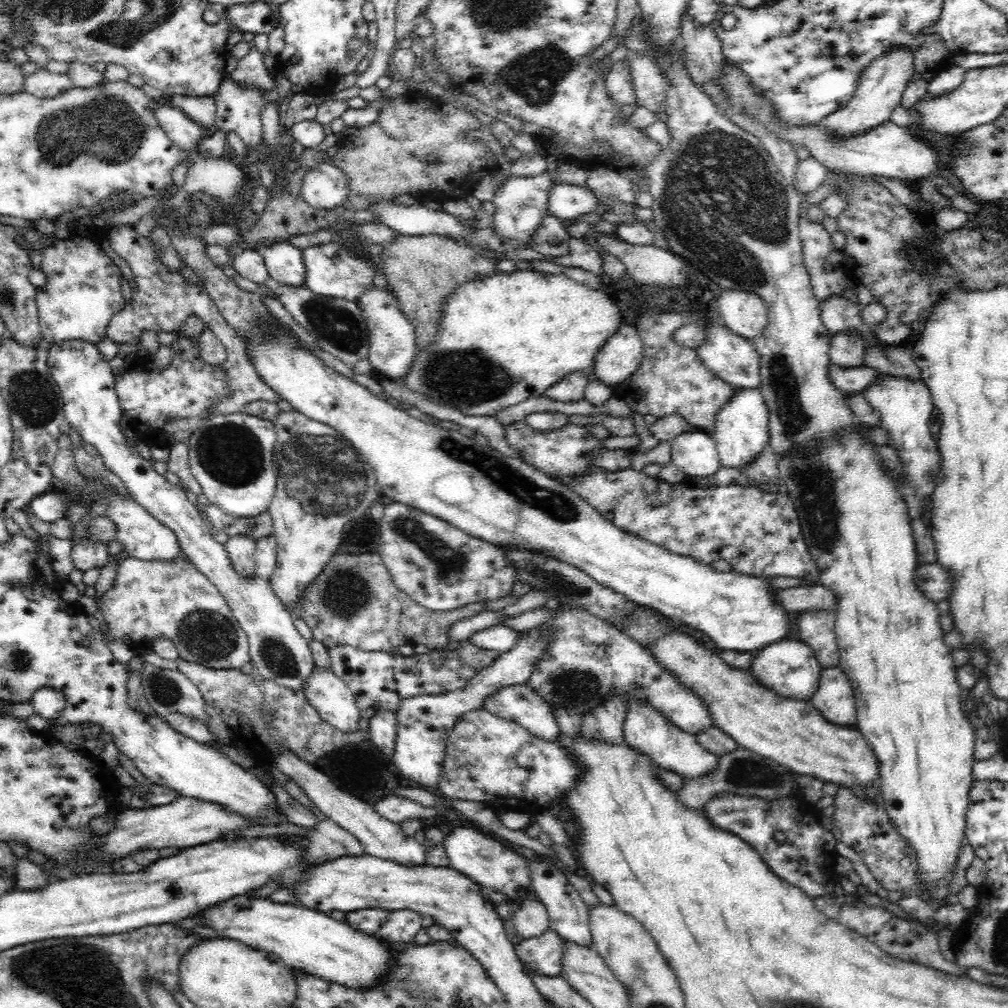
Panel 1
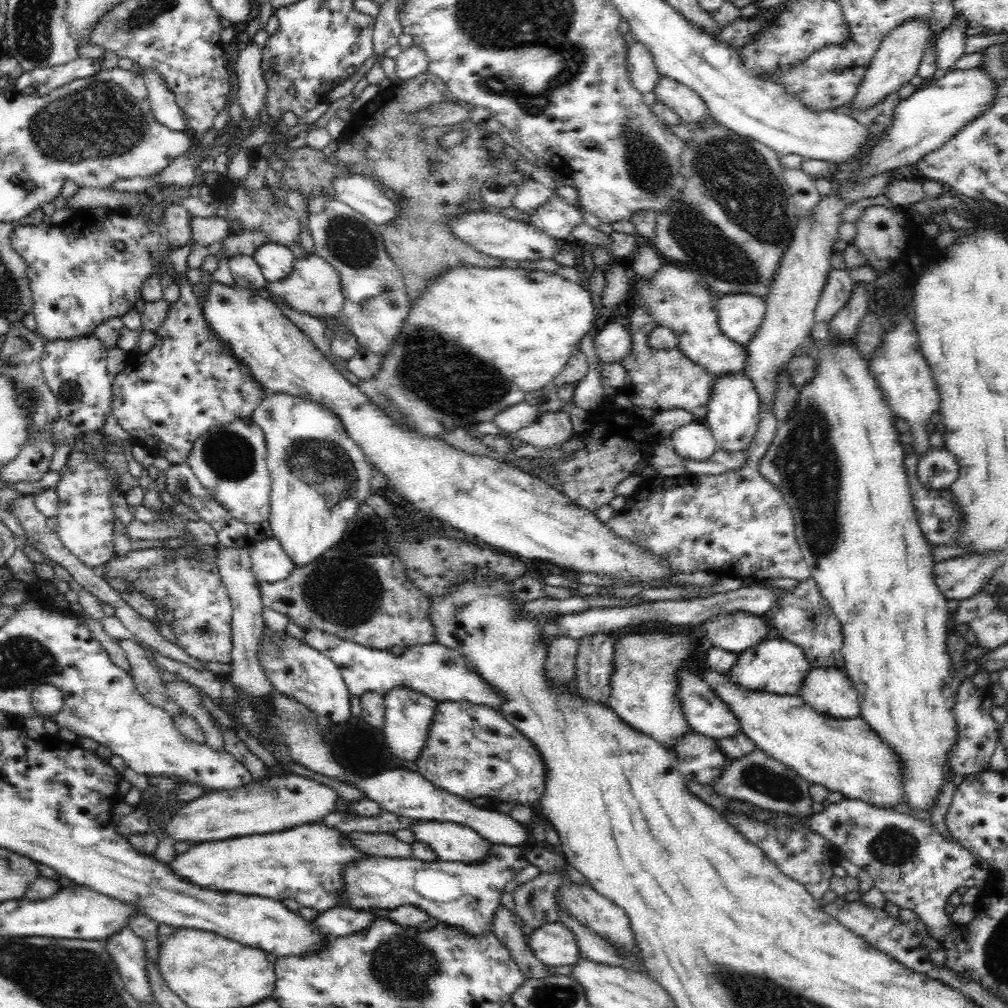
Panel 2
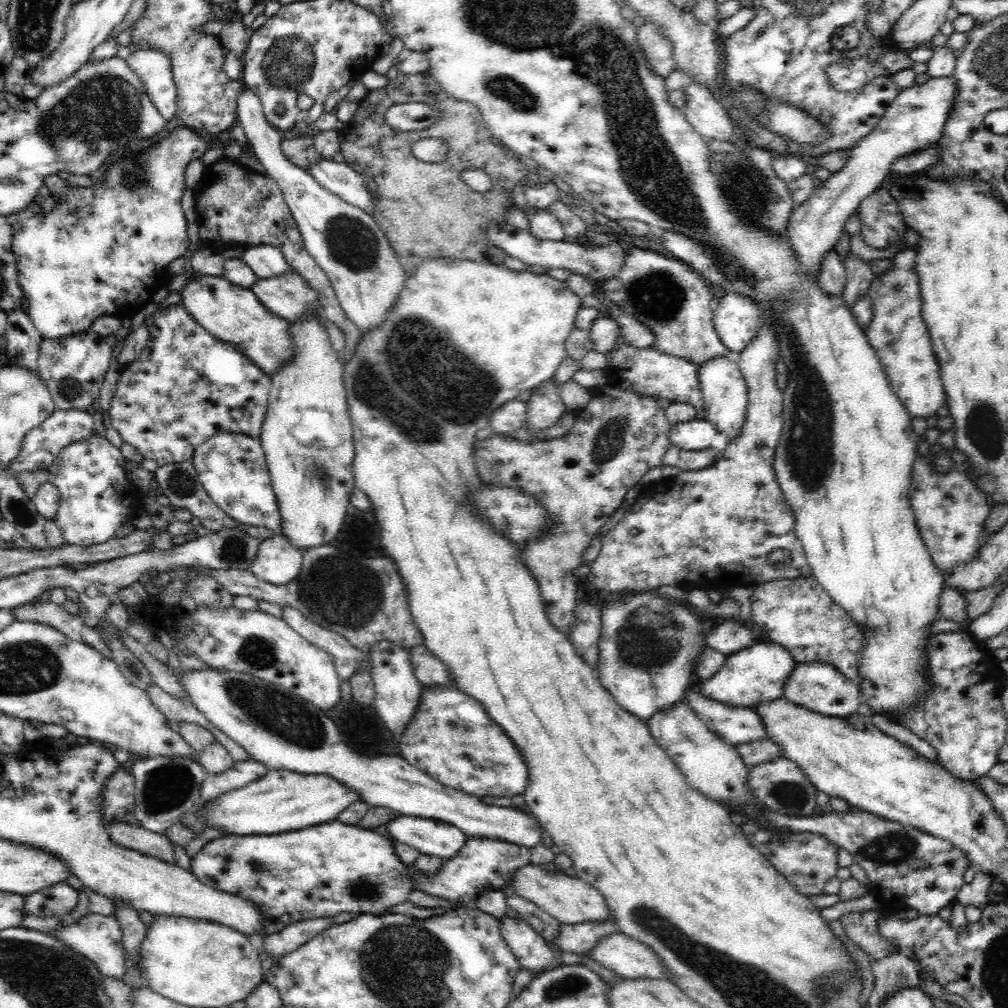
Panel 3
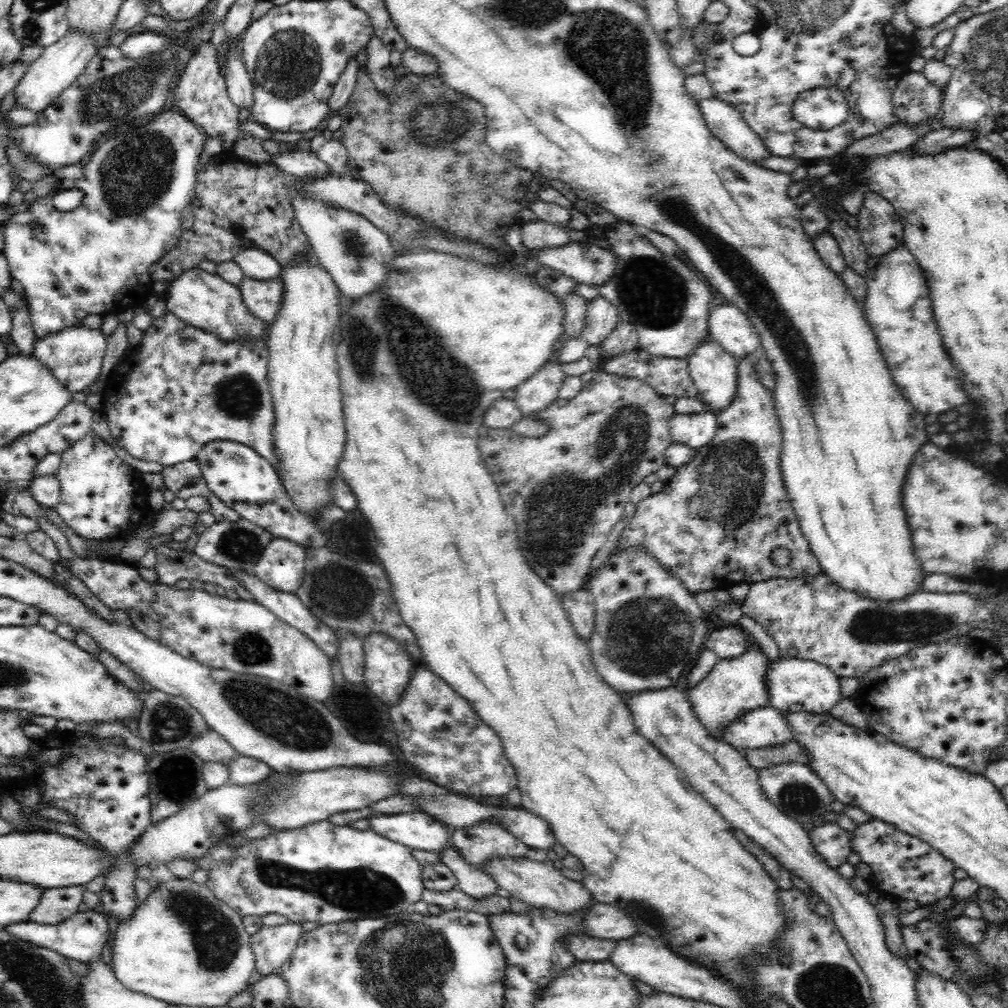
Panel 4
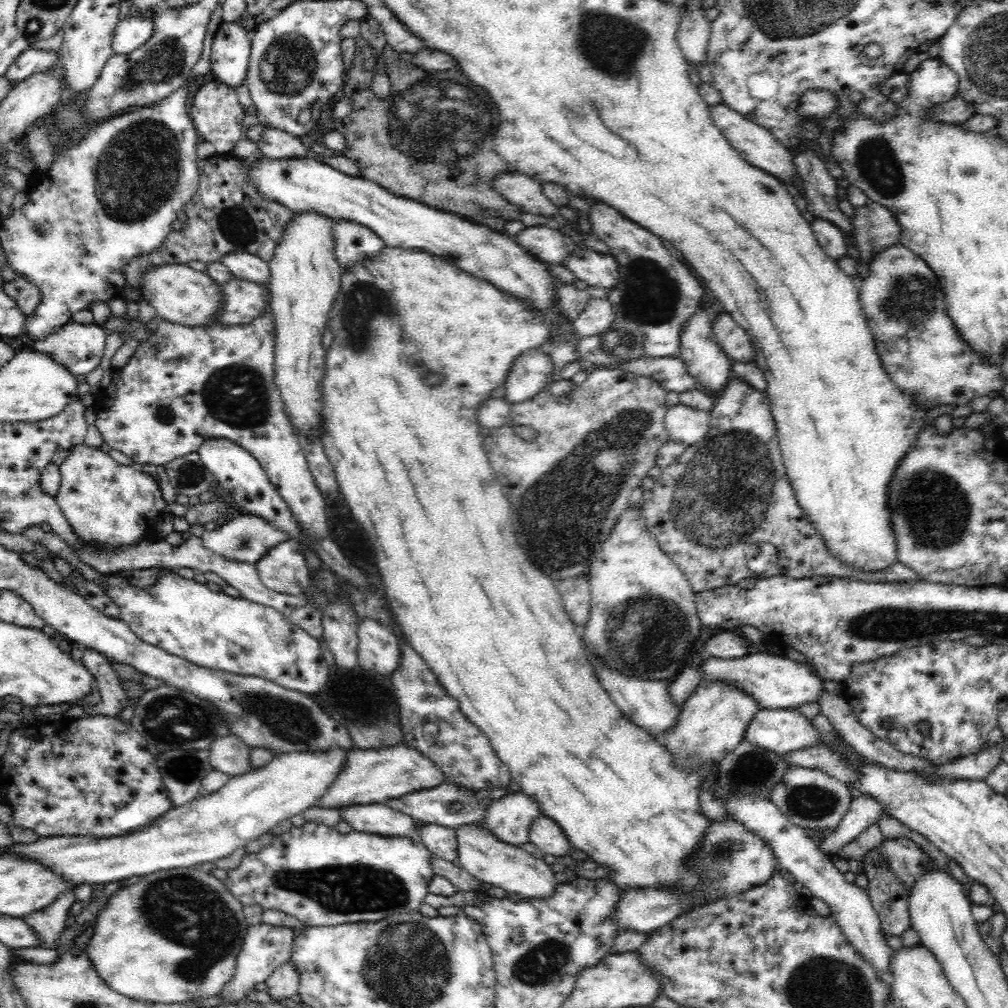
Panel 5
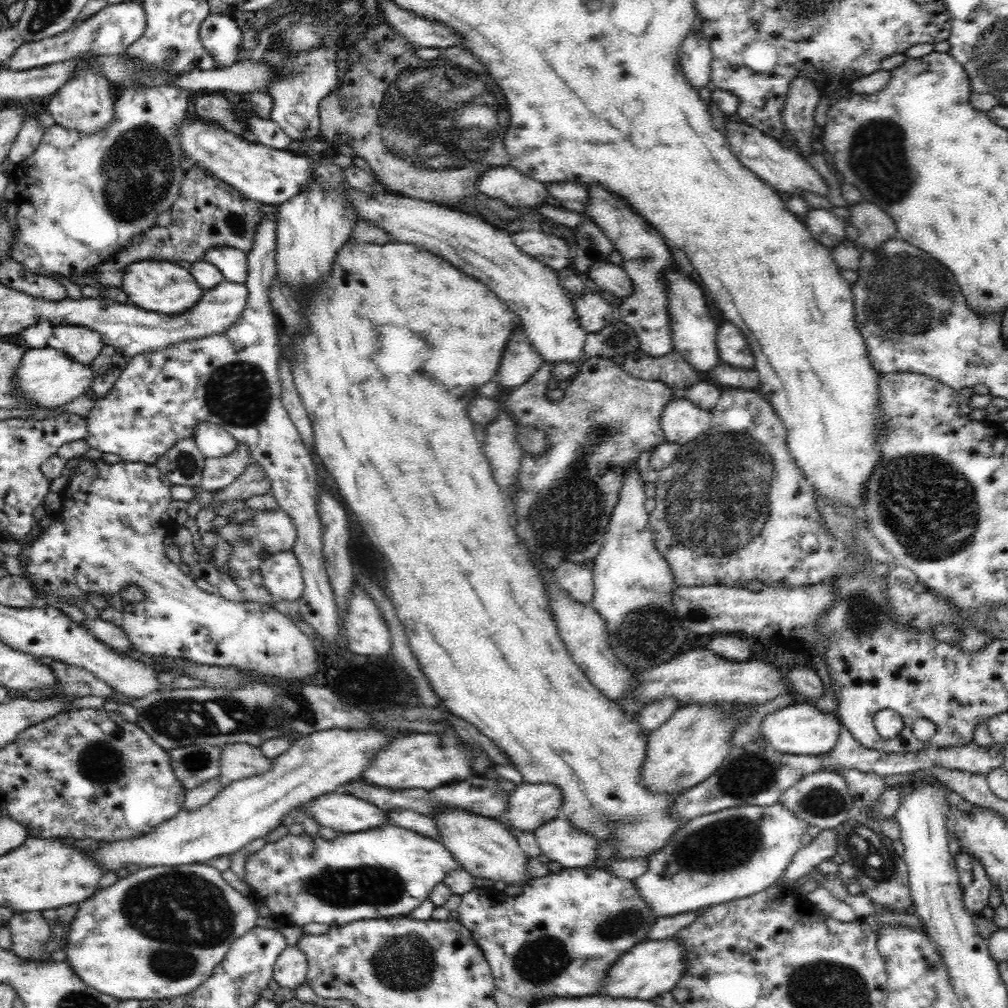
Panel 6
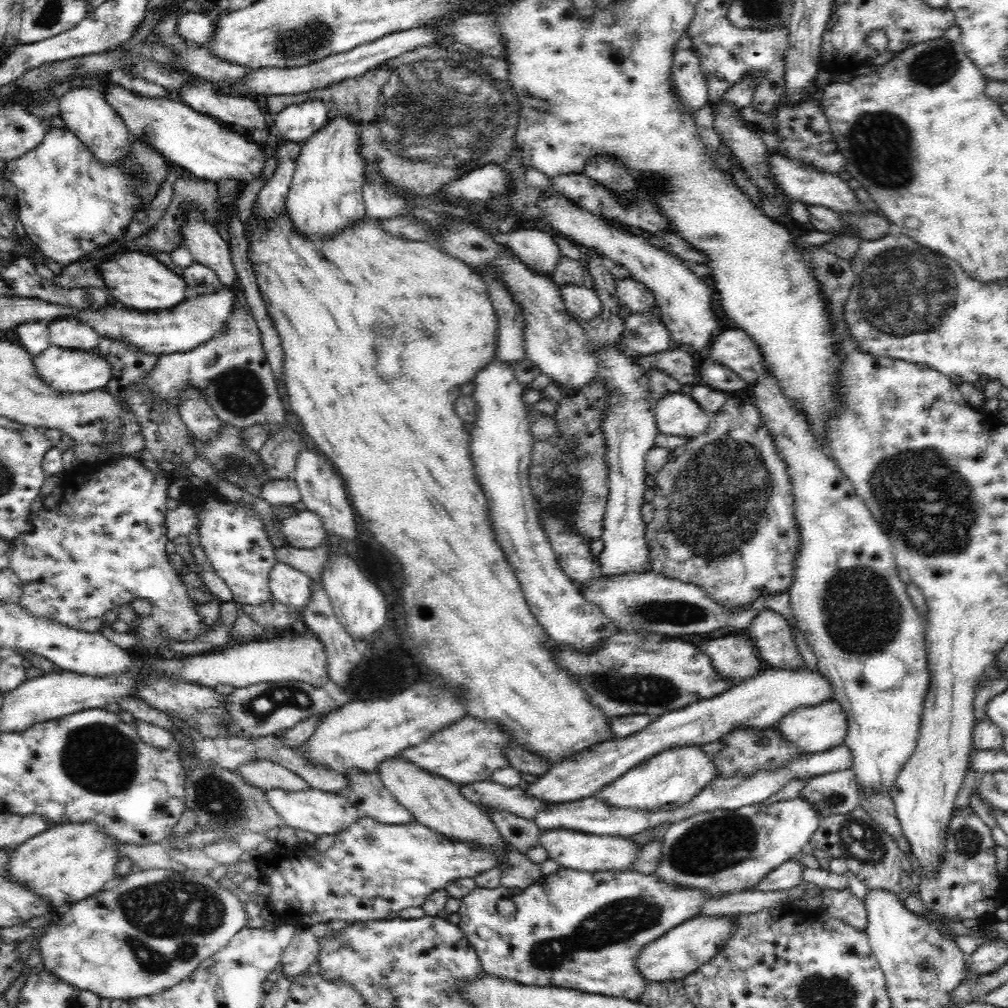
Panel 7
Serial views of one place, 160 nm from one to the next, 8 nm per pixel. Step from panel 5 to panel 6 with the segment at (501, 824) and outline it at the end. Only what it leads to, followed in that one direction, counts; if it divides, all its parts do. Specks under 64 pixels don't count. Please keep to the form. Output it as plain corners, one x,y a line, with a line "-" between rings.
523,782
511,792
510,802
499,821
510,831
535,832
546,822
560,816
560,807
564,804
564,793
556,785
543,783
530,785

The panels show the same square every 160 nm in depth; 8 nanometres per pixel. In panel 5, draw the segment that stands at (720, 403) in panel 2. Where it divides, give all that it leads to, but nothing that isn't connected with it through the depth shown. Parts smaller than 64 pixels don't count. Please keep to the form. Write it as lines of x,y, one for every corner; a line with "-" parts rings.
700,306
699,310
688,320
684,322
683,330
681,330
680,347
677,356
679,356
687,371
698,382
702,382
702,386
708,392
718,392
724,388
724,382
731,380
730,374
731,361
728,355
724,355
723,351
719,348
719,344
714,339
712,333
713,321
709,318
708,311

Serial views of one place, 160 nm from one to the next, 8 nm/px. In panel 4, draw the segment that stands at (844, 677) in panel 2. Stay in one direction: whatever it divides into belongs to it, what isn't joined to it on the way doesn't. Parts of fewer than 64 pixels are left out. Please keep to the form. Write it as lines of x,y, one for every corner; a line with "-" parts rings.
776,658
768,664
766,674
768,704
784,714
804,711
820,714
828,712
842,696
838,678
828,667
811,660
798,658

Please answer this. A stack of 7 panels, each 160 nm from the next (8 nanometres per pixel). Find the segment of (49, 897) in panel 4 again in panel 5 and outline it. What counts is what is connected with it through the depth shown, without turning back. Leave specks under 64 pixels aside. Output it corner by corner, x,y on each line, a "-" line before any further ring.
70,890
50,906
21,918
38,935
36,947
54,949
57,946
57,940
63,933
64,921
67,919
66,914
74,902
75,895
73,890

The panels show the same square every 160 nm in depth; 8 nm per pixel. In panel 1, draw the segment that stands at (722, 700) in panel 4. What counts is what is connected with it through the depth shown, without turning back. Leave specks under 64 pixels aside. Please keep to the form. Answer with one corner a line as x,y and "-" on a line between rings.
796,638
783,640
784,642
782,640
772,642
764,646
764,650
754,652
754,658
748,670
762,686
782,696
794,700
809,700
818,690
818,678
822,670
820,663
806,643

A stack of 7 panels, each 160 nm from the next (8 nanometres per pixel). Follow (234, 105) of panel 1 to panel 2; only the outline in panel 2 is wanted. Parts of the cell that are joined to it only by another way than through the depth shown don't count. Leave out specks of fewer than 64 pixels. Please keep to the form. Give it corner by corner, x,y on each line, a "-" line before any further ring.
250,41
244,49
237,49
237,58
234,63
234,70
238,76
238,102
242,107
243,114
246,118
254,120
258,118
261,108
264,108
264,94
266,94
266,83
260,76
261,52

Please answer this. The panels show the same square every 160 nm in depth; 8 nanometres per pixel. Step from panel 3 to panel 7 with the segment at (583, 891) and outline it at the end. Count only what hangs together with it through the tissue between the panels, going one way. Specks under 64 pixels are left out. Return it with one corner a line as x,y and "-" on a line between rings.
400,754
384,760
377,767
376,773
381,784
401,806
410,812
414,821
436,831
438,835
450,841
475,842
475,844
484,846
484,849
496,848
502,844
503,838
496,830
495,824
486,815
486,811
464,798
462,785
430,775
412,766
412,763
404,761

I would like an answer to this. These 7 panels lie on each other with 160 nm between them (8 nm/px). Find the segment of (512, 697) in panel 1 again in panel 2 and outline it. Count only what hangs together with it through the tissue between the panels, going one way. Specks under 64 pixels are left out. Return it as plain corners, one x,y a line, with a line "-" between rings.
304,628
302,640
312,648
318,649
340,669
349,694
364,694
366,690
376,690
383,695
394,686
406,686
437,701
452,700
485,704
490,708
500,708
502,695
490,687
476,671
466,667
466,661
459,652
444,645
429,643
410,645
400,655
392,655
387,650
374,650
355,642
338,638
316,628

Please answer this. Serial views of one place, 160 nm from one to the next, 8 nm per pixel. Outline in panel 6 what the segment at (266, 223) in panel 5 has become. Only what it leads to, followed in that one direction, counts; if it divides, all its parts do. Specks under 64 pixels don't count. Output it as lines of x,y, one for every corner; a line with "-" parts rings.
194,165
189,168
185,174
183,180
180,180
180,192
178,196
176,196
176,200
172,202
172,206
170,206
171,219
172,222
164,229
153,229
146,230
146,232
140,232
140,234
136,234
135,238
132,238
131,242
128,242
127,246
122,246
116,254
114,254
111,258
104,258
103,262
100,262
100,265
96,267
96,270
93,270
93,274
90,276
90,281
92,283
100,283
104,285
104,287
118,287
120,288
121,283
123,282
123,274
129,264
132,262
138,262
138,260
156,260
156,261
168,261
171,263
175,263
177,260
186,260
186,262
194,263
198,261
202,261
204,254
207,253
209,249
212,249
212,246
230,246
232,248
236,248
241,250
242,252
247,253
248,250
252,249
252,242
254,242
254,234
256,229
256,224
260,222
260,216
262,216
262,211
278,211
278,210
270,210
270,207
264,207
263,210
260,210
260,203
254,202
252,200
247,200
240,192
236,191
234,187
228,185
222,181
222,179
216,179
216,177
212,177
212,174
208,173
208,170
204,169
204,167
200,167
200,165

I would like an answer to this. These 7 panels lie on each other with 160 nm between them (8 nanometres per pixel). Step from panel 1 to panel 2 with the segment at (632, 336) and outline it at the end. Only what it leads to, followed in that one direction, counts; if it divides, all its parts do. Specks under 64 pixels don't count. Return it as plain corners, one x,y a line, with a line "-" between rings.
616,321
606,322
594,336
593,341
596,355
604,362
618,362
631,350
629,330

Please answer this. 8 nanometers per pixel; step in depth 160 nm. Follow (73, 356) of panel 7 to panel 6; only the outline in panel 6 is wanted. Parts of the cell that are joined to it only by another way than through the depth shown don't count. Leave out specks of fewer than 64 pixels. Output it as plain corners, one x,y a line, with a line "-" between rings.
48,347
26,351
15,372
15,388
30,405
42,409
66,405
78,396
91,394
94,381
95,374
90,364
76,362
68,355

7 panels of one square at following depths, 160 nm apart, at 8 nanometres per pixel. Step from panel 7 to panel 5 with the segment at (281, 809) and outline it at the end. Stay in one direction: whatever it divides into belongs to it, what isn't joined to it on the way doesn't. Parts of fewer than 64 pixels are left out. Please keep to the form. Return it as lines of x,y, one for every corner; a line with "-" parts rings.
383,803
347,805
336,809
340,811
341,821
346,822
354,832
410,838
416,838
418,834
416,820
400,811
392,810

